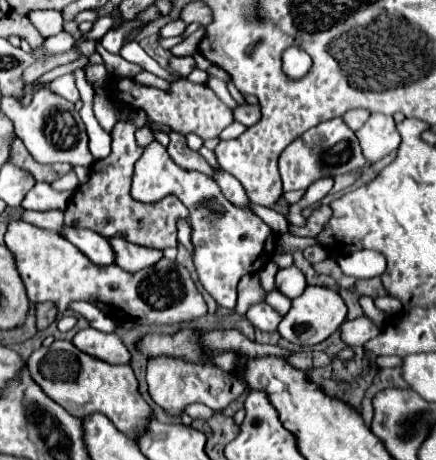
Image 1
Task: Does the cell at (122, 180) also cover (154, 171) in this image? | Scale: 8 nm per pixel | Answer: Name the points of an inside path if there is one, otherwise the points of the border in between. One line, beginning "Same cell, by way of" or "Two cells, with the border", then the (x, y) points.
Two cells, with the border (143, 148), (142, 156), (140, 156), (134, 168), (131, 195), (145, 203), (152, 203), (167, 195), (176, 195), (178, 200), (188, 209), (189, 214)

